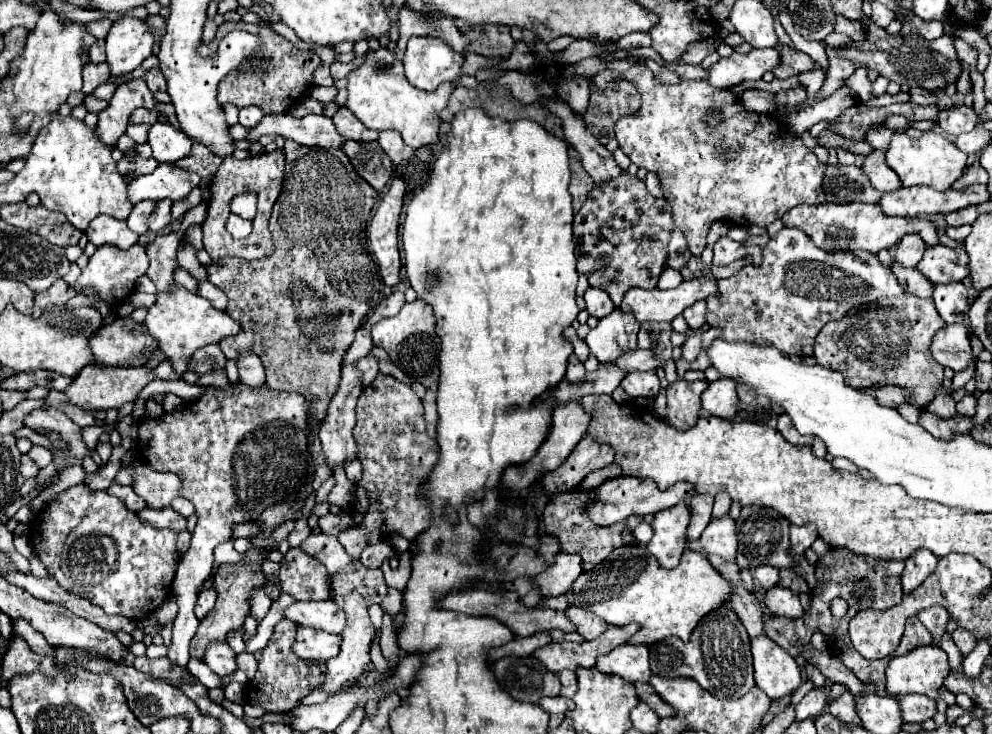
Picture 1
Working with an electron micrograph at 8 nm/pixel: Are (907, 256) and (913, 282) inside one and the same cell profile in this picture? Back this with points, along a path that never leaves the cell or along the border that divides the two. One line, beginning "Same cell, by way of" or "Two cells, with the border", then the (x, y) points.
Two cells, with the border (893, 261), (895, 261), (895, 263), (900, 263), (903, 267), (909, 269), (916, 267)

